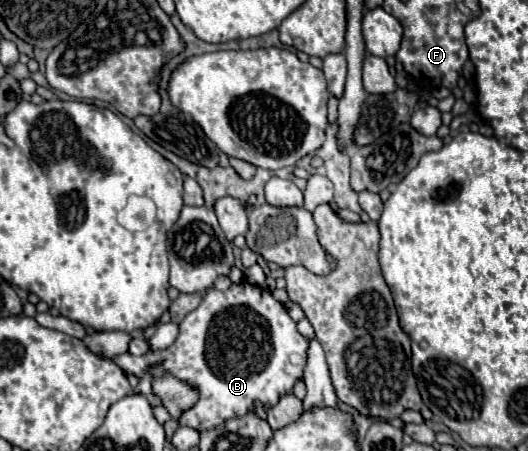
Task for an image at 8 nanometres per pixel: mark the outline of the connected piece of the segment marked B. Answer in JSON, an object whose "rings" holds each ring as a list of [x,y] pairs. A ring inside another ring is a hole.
{"rings":[[[249,281],[233,283],[227,291],[209,289],[203,295],[201,305],[191,311],[181,321],[181,333],[175,339],[175,343],[159,353],[145,353],[143,357],[133,357],[129,353],[115,355],[113,361],[127,373],[133,373],[141,377],[145,371],[151,371],[153,377],[163,375],[165,371],[173,373],[175,377],[183,381],[191,381],[191,385],[199,387],[199,405],[191,409],[191,413],[183,413],[179,419],[181,425],[189,425],[193,429],[213,429],[215,425],[223,423],[231,417],[241,417],[245,411],[253,411],[253,401],[259,399],[265,407],[275,401],[275,397],[281,397],[283,393],[293,391],[293,383],[303,373],[303,361],[307,361],[307,339],[297,331],[295,321],[289,317],[287,309],[263,287],[251,285]],[[157,361],[161,361],[159,367],[153,367]]]}

